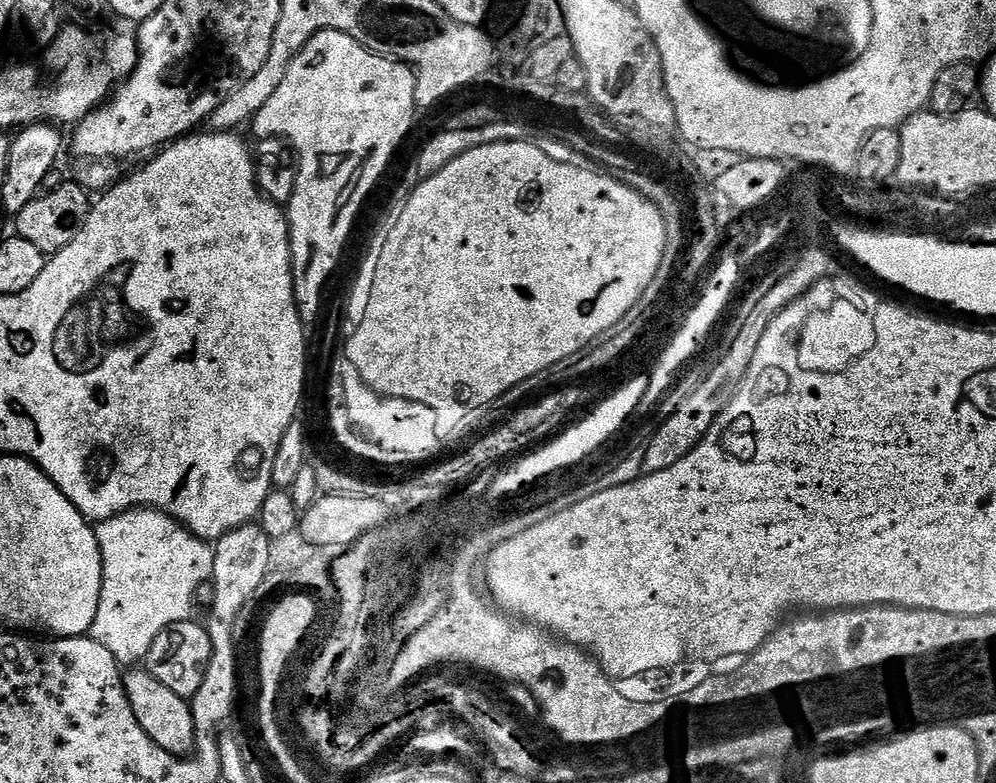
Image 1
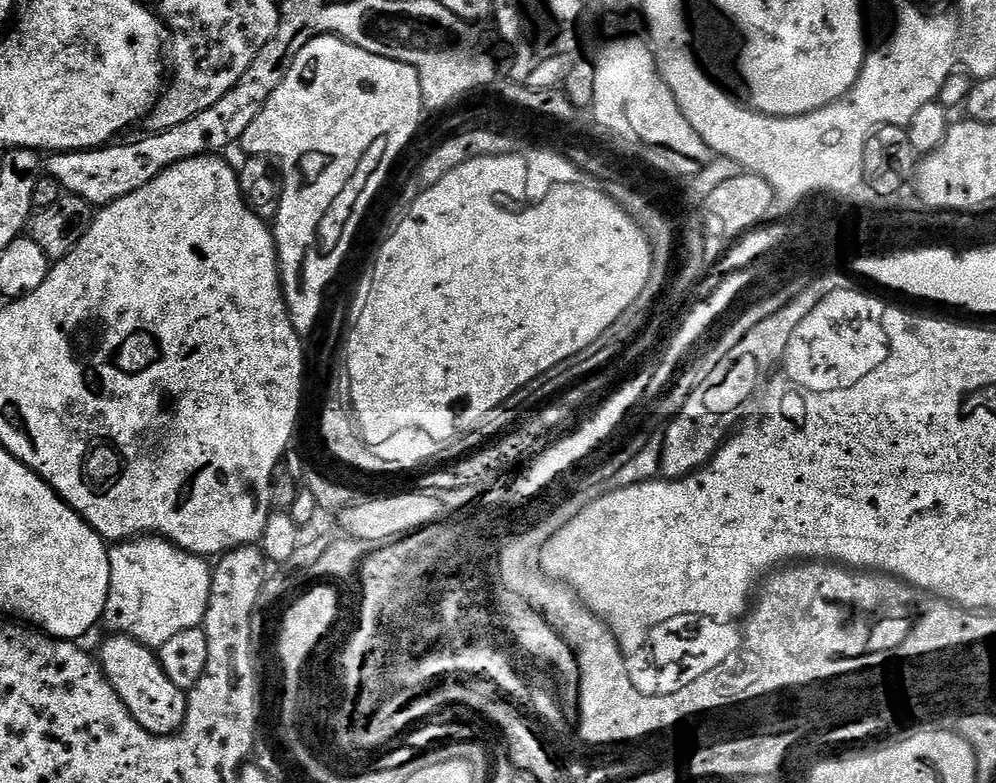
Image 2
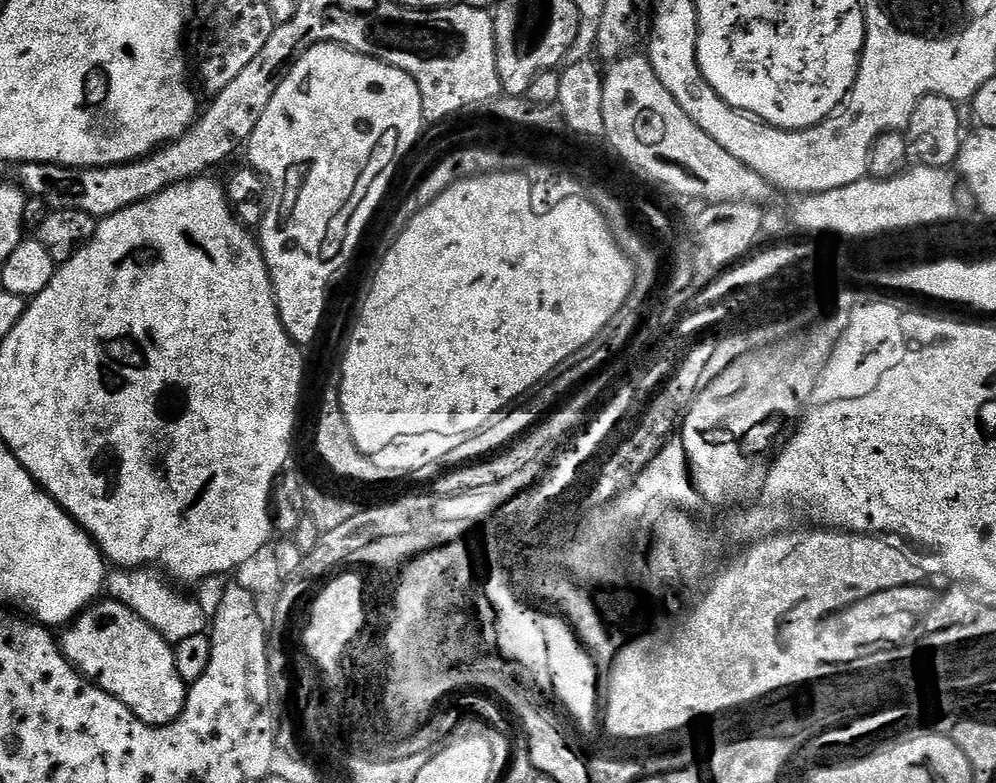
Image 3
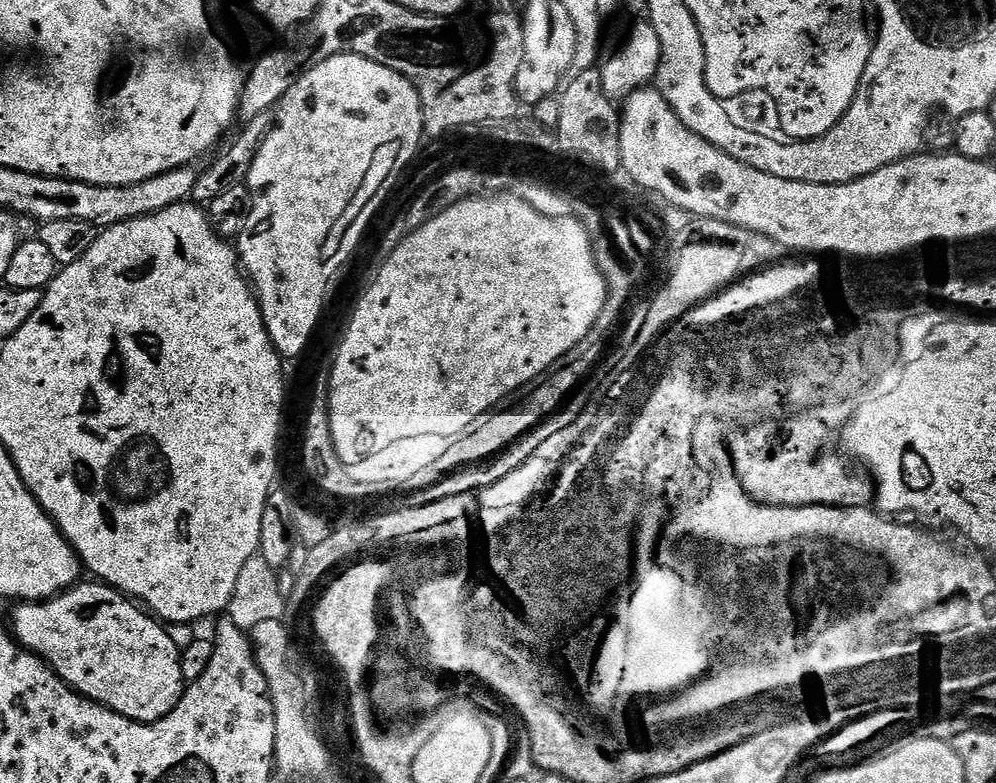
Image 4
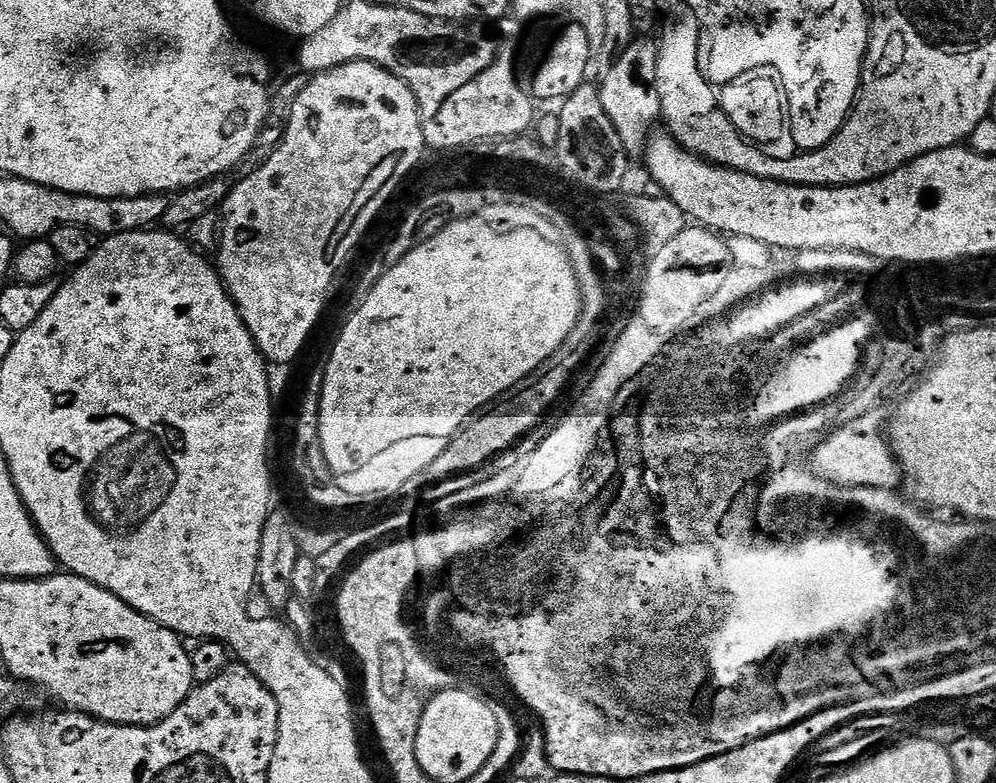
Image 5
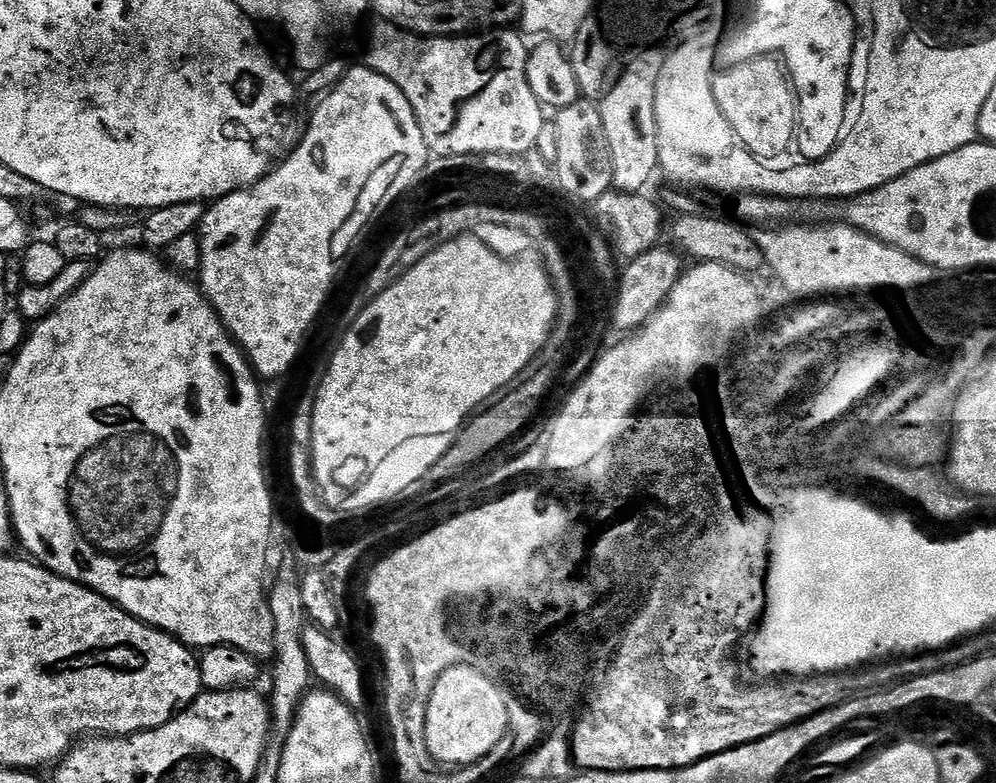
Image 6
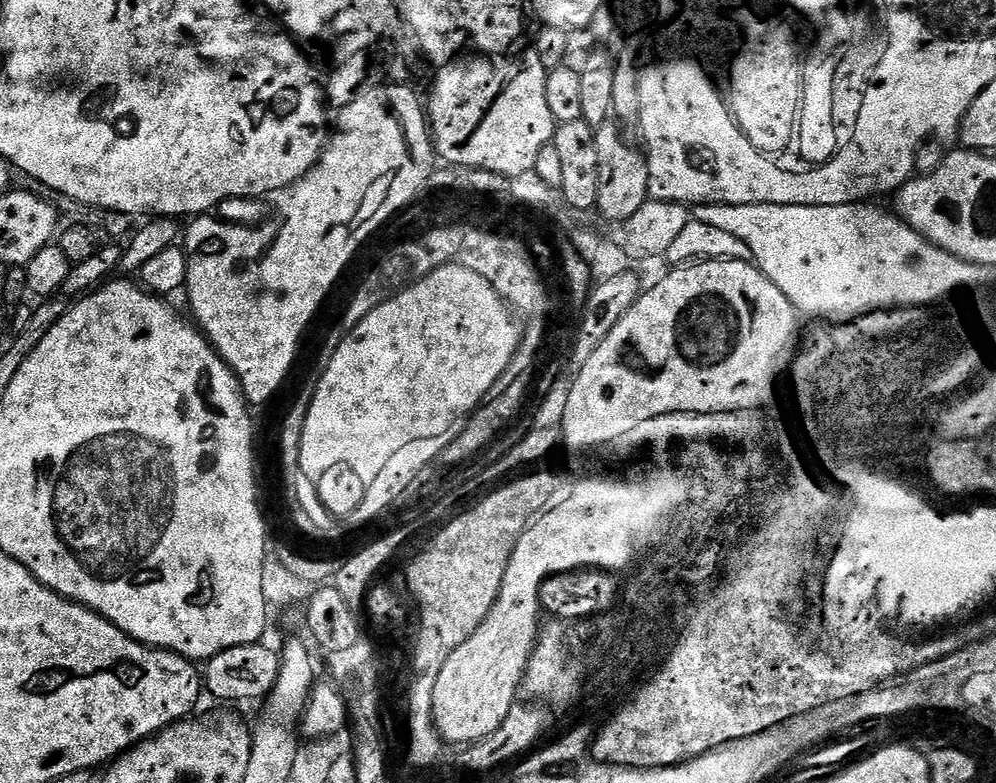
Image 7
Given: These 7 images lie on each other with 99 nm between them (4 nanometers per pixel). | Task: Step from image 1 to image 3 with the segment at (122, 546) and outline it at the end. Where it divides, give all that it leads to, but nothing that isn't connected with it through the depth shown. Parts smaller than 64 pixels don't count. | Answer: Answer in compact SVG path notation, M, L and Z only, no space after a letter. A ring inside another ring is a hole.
M112 570L106 576L107 595L134 610L142 622L158 630L158 634L162 634L162 638L173 646L182 642L182 638L194 638L194 634L204 632L206 628L206 612L204 616L203 610L194 601L187 600L175 590L180 591L156 570Z

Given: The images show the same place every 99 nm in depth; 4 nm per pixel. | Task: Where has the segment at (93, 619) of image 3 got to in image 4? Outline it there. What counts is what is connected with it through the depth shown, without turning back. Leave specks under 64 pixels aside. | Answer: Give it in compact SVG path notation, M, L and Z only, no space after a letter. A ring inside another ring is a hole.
M103 582L84 583L77 583L51 600L17 603L10 619L15 639L23 648L51 664L75 692L82 693L95 704L106 706L140 724L152 724L166 718L184 697L186 681L180 661L182 649L155 615L149 614L123 592L117 592Z

